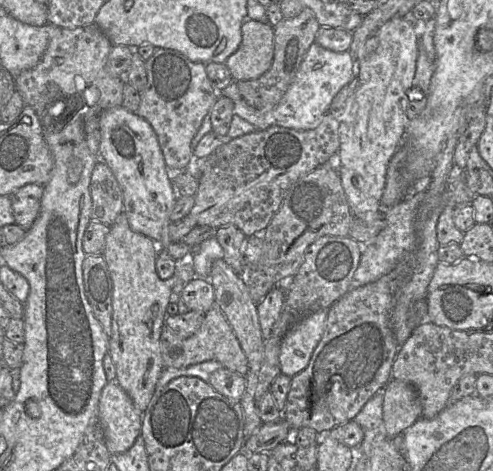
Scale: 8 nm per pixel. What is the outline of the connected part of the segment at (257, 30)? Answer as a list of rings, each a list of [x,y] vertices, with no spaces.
[[[246,19],[241,32],[241,44],[225,64],[234,80],[252,80],[264,74],[272,64],[274,28],[269,23]]]

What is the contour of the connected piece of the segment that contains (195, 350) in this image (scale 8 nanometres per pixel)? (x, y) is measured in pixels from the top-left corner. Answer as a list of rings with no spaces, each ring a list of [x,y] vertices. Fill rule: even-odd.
[[[214,305],[205,314],[200,329],[188,338],[181,338],[164,325],[160,347],[164,368],[185,368],[201,362],[215,360],[226,369],[242,376],[248,373],[248,361],[240,343],[221,309]]]

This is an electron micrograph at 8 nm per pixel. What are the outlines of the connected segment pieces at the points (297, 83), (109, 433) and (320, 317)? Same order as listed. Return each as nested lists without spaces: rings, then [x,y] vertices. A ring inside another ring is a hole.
[[[314,42],[306,52],[300,67],[280,102],[268,111],[249,106],[241,97],[234,80],[218,92],[234,102],[234,114],[245,119],[258,130],[282,126],[295,130],[315,128],[328,113],[334,96],[355,77],[355,59],[349,51],[335,52]]]
[[[116,381],[107,382],[101,392],[98,417],[111,455],[124,453],[134,445],[141,434],[142,415]]]
[[[328,309],[311,313],[286,332],[279,354],[281,373],[293,377],[306,368],[324,333],[327,314]]]

